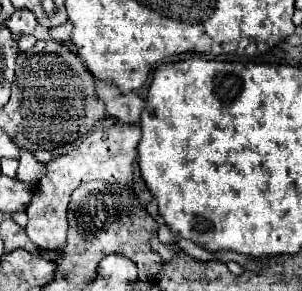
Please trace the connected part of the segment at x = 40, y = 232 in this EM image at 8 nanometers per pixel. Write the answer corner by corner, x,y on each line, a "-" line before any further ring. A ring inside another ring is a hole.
109,124
93,134
89,134
77,148
71,152
53,158
47,162
47,176
43,176
37,182
37,188
33,192
33,198
27,206
27,236
31,242
41,250
61,250
67,242
67,230
69,230
69,200
77,186
101,180
109,186
119,184
131,190
131,174
133,174
133,162
137,158
137,144
141,140
141,126
139,124

